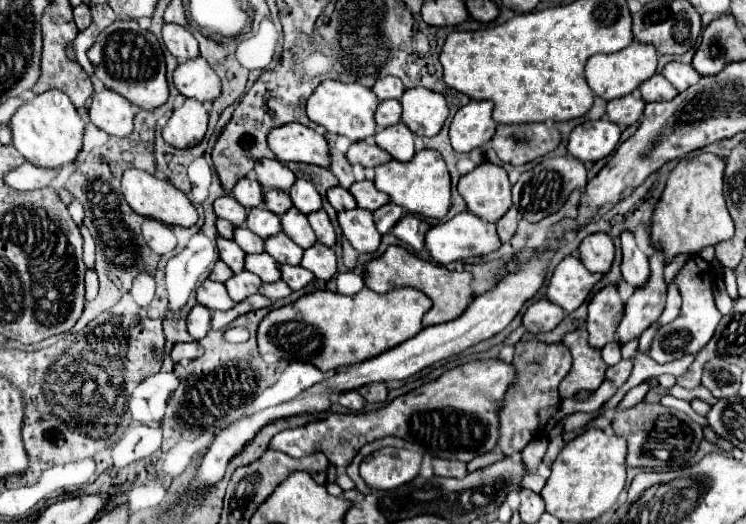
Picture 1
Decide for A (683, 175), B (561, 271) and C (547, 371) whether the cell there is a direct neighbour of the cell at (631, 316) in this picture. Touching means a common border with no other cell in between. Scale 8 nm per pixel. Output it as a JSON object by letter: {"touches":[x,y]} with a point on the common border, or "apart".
{"A":{"touches":[663,253]},"B":"apart","C":"apart"}

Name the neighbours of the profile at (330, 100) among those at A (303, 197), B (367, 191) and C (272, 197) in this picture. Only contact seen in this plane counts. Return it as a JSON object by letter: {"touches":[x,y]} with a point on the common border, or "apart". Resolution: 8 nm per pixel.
{"A":"apart","B":"apart","C":"apart"}

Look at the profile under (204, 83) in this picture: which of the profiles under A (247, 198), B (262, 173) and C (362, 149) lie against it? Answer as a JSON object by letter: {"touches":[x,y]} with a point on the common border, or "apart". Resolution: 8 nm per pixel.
{"A":"apart","B":"apart","C":"apart"}

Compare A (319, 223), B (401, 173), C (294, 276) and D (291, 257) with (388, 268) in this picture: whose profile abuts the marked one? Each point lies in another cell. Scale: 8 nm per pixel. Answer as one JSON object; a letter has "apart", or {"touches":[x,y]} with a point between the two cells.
{"A":"apart","B":"apart","C":"apart","D":"apart"}

